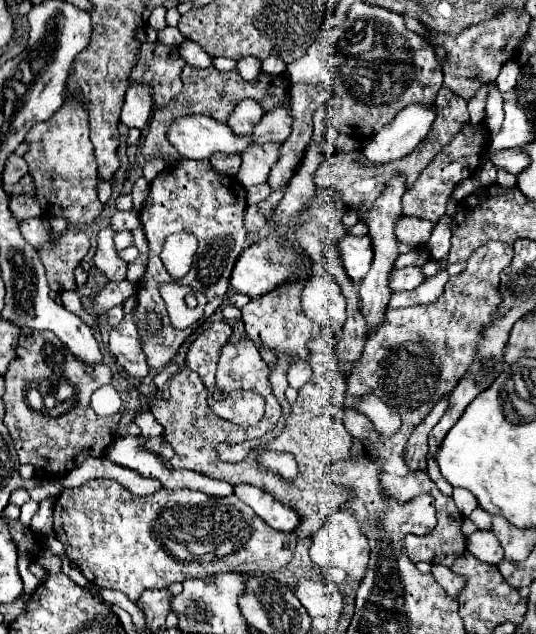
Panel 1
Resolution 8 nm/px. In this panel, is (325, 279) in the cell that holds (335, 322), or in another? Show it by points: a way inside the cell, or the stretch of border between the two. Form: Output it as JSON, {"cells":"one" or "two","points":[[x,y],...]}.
{"cells":"one","points":[[339,308]]}

